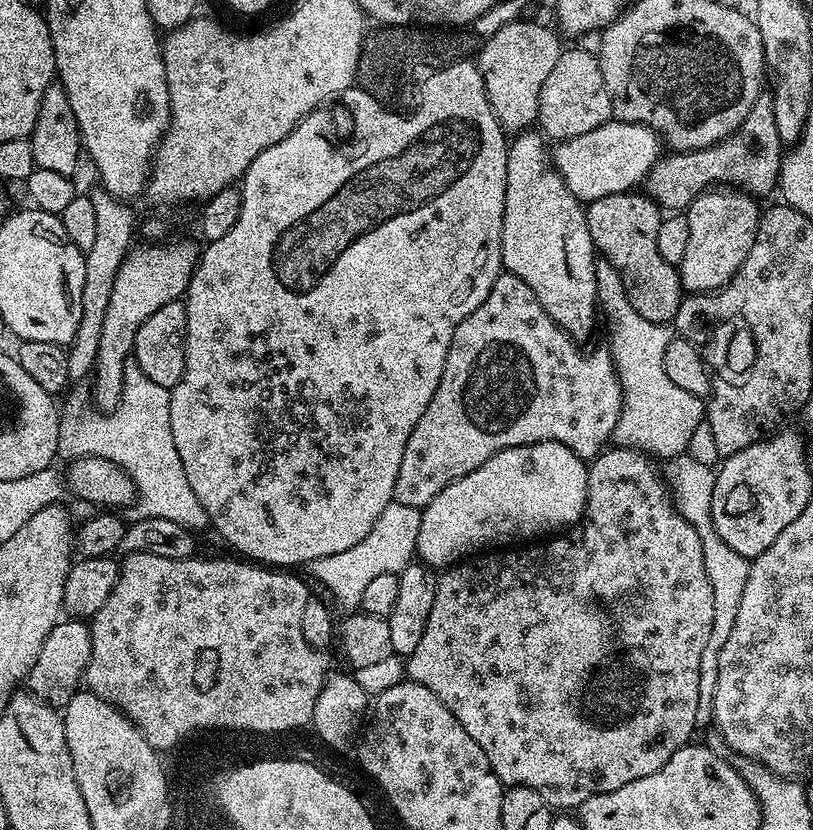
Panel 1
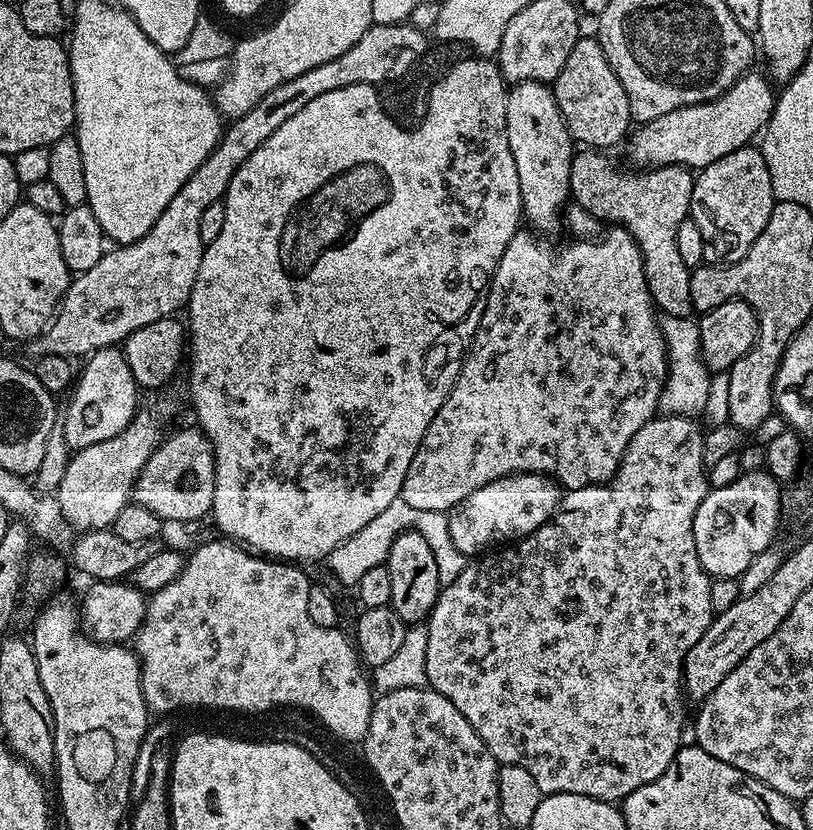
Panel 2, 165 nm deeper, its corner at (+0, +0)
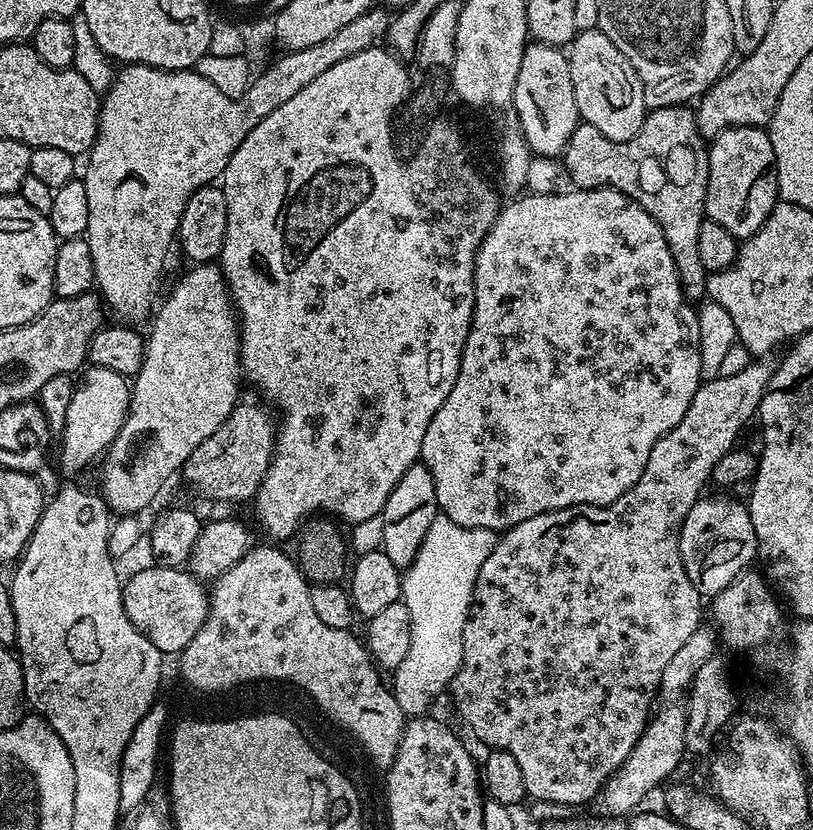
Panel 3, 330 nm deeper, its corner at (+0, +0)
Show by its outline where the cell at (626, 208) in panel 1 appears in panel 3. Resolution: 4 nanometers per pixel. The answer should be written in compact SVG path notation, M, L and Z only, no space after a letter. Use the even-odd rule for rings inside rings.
M678 104L653 108L645 115L642 130L626 142L607 140L594 126L581 122L574 134L570 134L562 159L568 180L574 182L576 188L617 188L638 202L642 210L662 226L684 295L693 302L699 301L702 284L707 283L709 277L698 255L698 230L706 219L708 144L696 125L695 111Z

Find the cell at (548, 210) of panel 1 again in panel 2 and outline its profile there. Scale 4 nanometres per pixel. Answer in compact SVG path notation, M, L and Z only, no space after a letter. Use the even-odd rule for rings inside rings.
M533 80L519 81L508 94L506 122L510 154L514 154L514 166L518 166L518 186L524 207L523 219L533 233L559 233L562 228L564 206L570 200L568 183L574 141L558 110L558 102L551 87Z

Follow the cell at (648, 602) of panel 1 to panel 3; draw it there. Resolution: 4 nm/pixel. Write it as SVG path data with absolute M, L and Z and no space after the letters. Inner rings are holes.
M768 358L753 359L738 374L716 376L712 380L704 380L694 394L694 402L682 414L682 422L670 430L658 442L654 442L654 450L650 450L650 458L646 458L646 470L642 470L642 478L622 498L610 502L606 506L590 506L579 504L562 510L550 510L546 514L534 514L534 518L526 518L526 522L518 522L518 526L507 529L497 539L494 550L486 562L482 562L482 570L478 570L478 582L474 586L472 607L468 610L468 621L464 631L464 649L462 650L462 666L450 685L452 700L456 703L456 712L464 719L464 724L492 750L514 754L518 766L522 766L522 778L526 778L526 790L531 799L545 800L548 804L584 804L595 801L603 790L607 780L618 771L619 767L630 757L638 738L642 738L644 727L653 715L652 699L657 699L660 690L662 672L666 670L670 658L676 651L690 642L690 634L702 626L700 620L700 603L702 597L697 588L686 578L686 566L682 566L680 553L680 531L682 522L686 522L686 514L701 499L704 483L712 479L714 465L722 454L737 447L740 431L748 424L748 419L755 417L760 411L760 403L764 391L768 389L770 378L776 373L776 364Z

